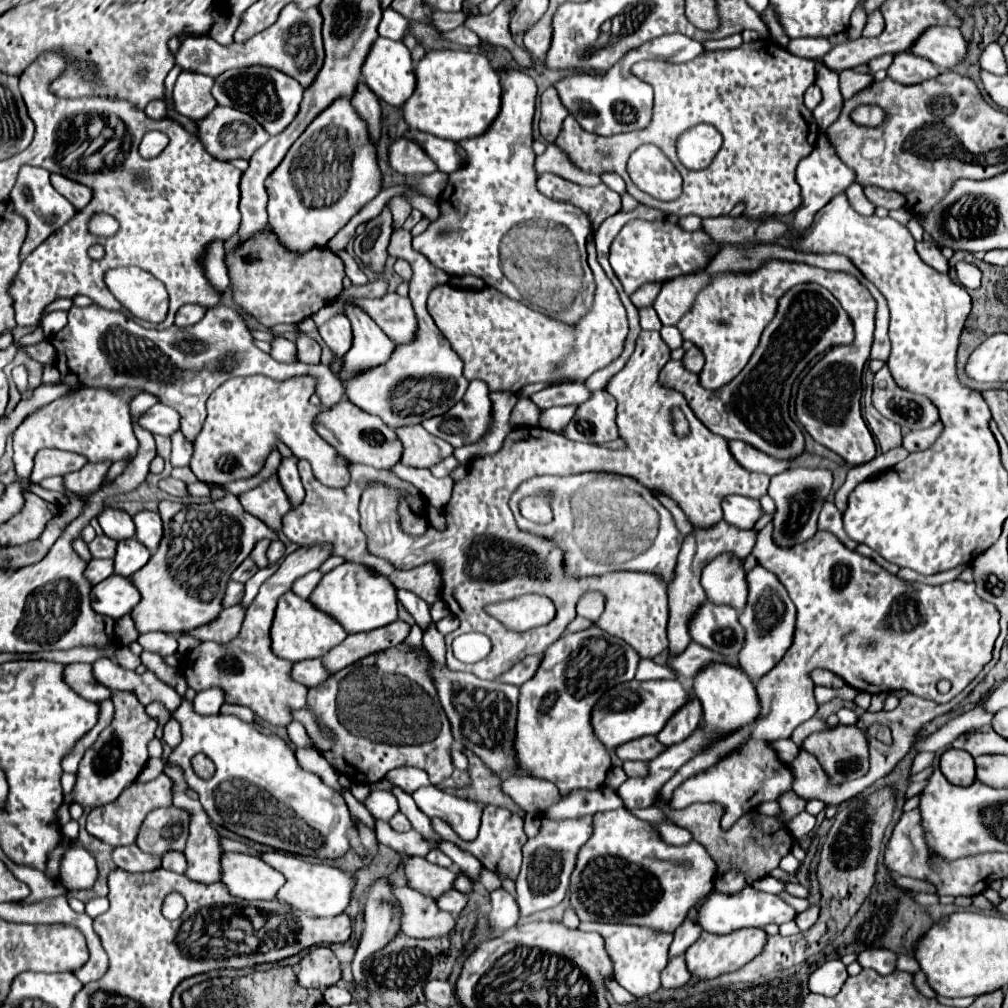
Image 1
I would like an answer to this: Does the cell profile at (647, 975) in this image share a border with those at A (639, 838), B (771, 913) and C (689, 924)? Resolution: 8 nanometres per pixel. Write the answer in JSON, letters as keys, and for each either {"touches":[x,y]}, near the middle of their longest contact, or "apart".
{"A":{"touches":[646,926]},"B":"apart","C":{"touches":[670,945]}}

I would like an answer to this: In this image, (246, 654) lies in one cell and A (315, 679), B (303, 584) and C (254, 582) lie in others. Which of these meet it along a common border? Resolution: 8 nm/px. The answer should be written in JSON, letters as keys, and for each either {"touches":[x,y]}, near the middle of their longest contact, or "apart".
{"A":{"touches":[295,679]},"B":{"touches":[302,576]},"C":{"touches":[263,583]}}

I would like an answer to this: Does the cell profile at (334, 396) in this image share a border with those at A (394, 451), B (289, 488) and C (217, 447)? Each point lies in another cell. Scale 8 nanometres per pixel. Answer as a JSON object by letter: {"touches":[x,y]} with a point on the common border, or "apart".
{"A":{"touches":[335,404]},"B":"apart","C":{"touches":[315,378]}}

